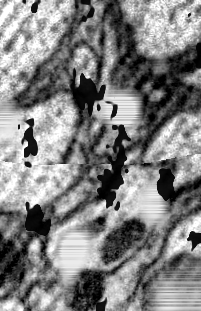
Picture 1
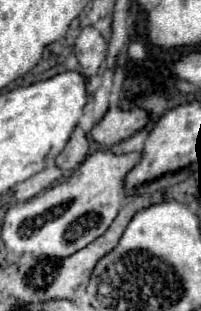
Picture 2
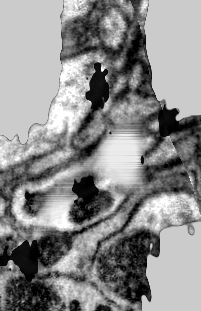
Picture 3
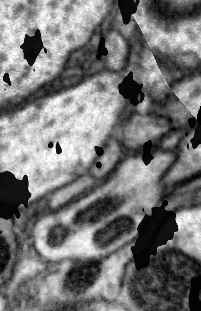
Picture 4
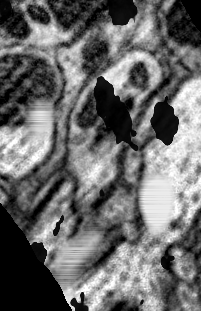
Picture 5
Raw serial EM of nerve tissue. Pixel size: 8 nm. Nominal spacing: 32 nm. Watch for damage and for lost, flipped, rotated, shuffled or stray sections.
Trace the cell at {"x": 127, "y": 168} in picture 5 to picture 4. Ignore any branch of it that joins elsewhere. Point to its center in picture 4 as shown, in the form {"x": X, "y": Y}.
{"x": 106, "y": 164}

